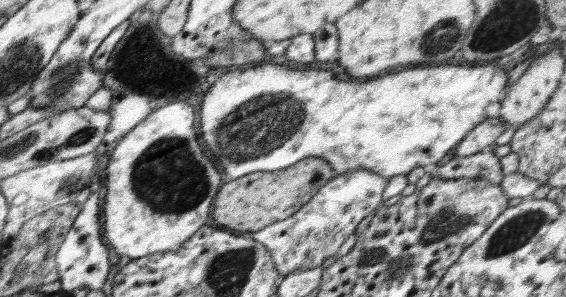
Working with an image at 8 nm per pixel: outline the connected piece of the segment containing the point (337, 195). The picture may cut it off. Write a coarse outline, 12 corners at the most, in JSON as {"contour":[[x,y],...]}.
{"contour":[[336,175],[252,233],[286,276],[321,266],[382,202],[389,180]]}

